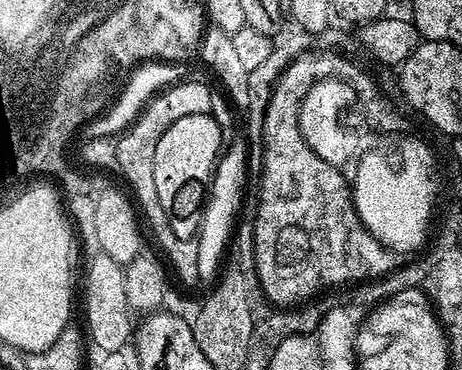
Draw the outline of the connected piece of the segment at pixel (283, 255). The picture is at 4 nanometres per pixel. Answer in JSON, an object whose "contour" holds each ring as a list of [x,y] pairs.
{"contour":[[[306,53],[300,59],[296,59],[291,65],[287,65],[285,72],[277,78],[276,83],[273,84],[273,92],[269,98],[269,103],[265,107],[265,120],[261,126],[261,139],[259,142],[261,147],[265,146],[265,156],[261,159],[261,196],[257,199],[257,220],[253,223],[251,242],[254,245],[254,259],[257,266],[258,281],[261,282],[261,290],[273,305],[281,309],[289,309],[294,305],[301,305],[314,297],[320,296],[321,294],[319,293],[324,287],[341,287],[344,283],[358,285],[364,284],[366,281],[381,280],[389,275],[391,271],[391,266],[389,267],[390,250],[383,246],[364,227],[364,223],[360,220],[359,213],[353,204],[353,197],[349,190],[348,182],[337,167],[332,167],[331,164],[328,164],[327,161],[317,156],[309,148],[307,141],[304,140],[303,133],[300,131],[300,111],[293,111],[293,107],[301,107],[301,103],[304,100],[301,97],[301,91],[311,89],[313,83],[318,79],[330,77],[334,71],[357,71],[359,66],[361,66],[360,62],[346,59],[344,55],[338,53]]]}

